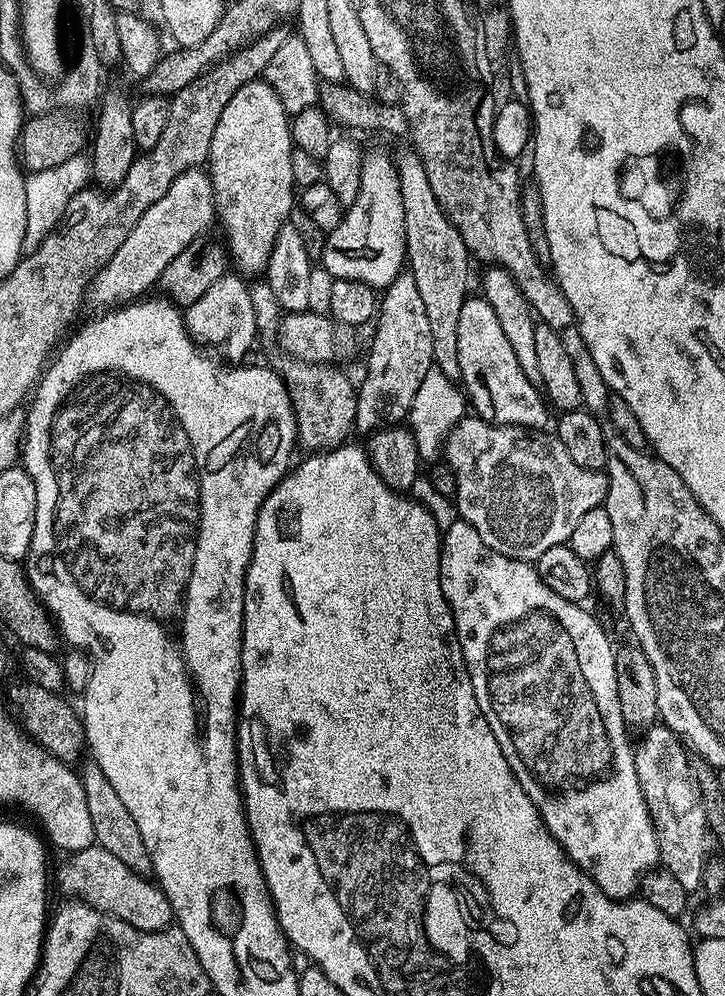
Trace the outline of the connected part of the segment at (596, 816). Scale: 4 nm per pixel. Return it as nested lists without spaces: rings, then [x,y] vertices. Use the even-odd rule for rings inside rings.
[[[463,522],[456,523],[446,529],[442,536],[440,549],[440,581],[442,590],[452,607],[456,619],[456,637],[468,667],[468,677],[480,707],[480,713],[486,718],[510,770],[518,778],[522,790],[534,802],[540,817],[550,830],[550,834],[564,847],[564,852],[576,865],[584,871],[595,884],[605,892],[611,900],[627,901],[637,891],[638,881],[646,872],[653,871],[661,863],[660,839],[656,837],[656,825],[652,823],[652,815],[646,806],[646,798],[642,794],[642,786],[638,780],[636,754],[633,741],[628,741],[630,729],[622,718],[622,706],[618,702],[618,678],[616,677],[616,648],[608,641],[604,628],[587,612],[586,607],[572,603],[559,595],[551,587],[549,581],[538,573],[527,560],[515,560],[509,556],[498,554],[482,542],[482,538],[474,529]]]

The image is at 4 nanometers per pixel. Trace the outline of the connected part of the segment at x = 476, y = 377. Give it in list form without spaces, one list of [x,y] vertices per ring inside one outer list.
[[[482,298],[472,299],[465,299],[462,314],[458,314],[459,381],[470,401],[471,411],[490,424],[529,430],[547,429],[549,405],[541,389],[532,384],[522,372],[522,366],[518,366],[518,358],[514,358],[514,346],[510,346],[506,333],[498,323],[494,306]]]

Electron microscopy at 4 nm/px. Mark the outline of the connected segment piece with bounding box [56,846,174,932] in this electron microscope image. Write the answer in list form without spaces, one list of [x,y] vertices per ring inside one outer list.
[[[99,846],[83,848],[71,853],[68,861],[56,872],[56,880],[65,892],[65,897],[99,908],[109,916],[127,920],[140,932],[163,932],[173,923],[172,907],[164,892],[148,876],[140,876],[130,866],[122,866],[122,861],[114,858],[110,850]]]

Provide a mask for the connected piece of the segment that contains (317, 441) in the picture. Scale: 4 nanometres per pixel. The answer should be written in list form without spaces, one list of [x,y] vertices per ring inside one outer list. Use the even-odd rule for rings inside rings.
[[[287,354],[281,355],[281,360],[274,364],[275,371],[288,385],[288,395],[292,397],[292,409],[296,415],[296,439],[299,447],[305,448],[305,453],[315,454],[318,452],[329,452],[331,448],[339,448],[341,444],[353,435],[356,427],[356,393],[358,391],[355,383],[348,381],[348,376],[338,369],[332,368],[331,363],[311,364],[308,360],[293,358]]]

